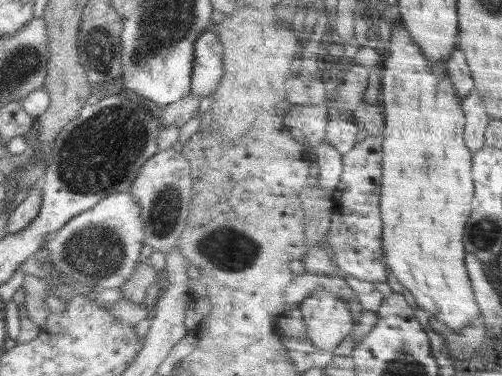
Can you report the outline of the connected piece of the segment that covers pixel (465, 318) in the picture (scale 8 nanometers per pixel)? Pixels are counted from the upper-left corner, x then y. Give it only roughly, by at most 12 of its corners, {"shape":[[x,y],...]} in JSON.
{"shape":[[402,18],[382,71],[393,276],[431,318],[482,313],[473,154],[447,62]]}

